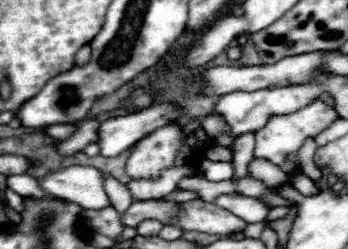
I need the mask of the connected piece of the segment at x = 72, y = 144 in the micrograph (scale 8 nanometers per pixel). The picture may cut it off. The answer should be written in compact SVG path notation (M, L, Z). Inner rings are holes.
M86 119L82 123L78 123L78 131L68 141L56 145L58 153L72 155L76 151L82 151L88 143L92 143L92 141L98 139L98 127L100 127L100 123L94 121L94 119Z

